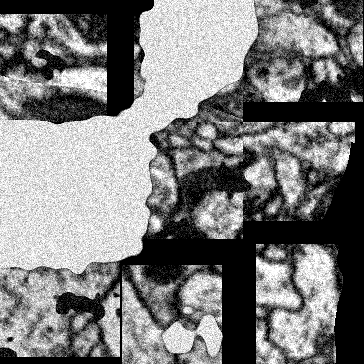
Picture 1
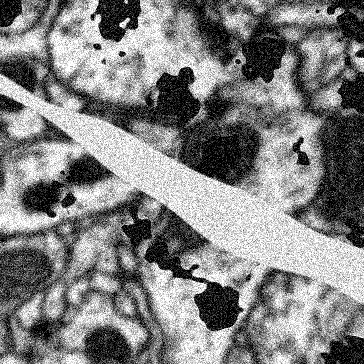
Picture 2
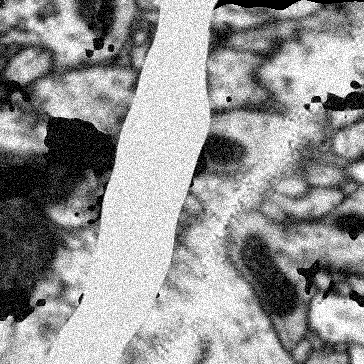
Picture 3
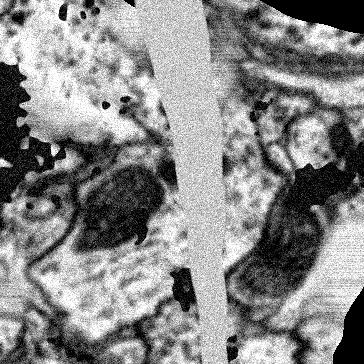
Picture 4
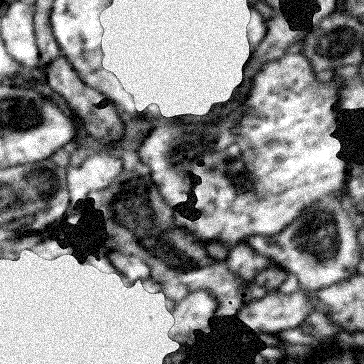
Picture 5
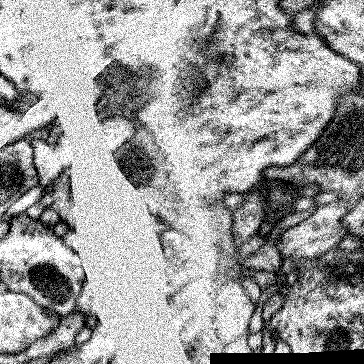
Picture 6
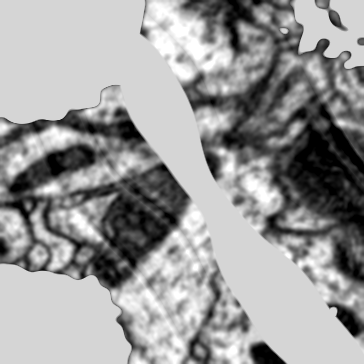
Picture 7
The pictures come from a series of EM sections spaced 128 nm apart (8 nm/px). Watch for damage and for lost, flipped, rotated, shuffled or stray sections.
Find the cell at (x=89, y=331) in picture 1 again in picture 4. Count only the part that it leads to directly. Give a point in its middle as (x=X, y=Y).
(x=124, y=354)

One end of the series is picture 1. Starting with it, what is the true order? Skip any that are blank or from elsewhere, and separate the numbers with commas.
1, 3, 7, 2, 4, 6, 5

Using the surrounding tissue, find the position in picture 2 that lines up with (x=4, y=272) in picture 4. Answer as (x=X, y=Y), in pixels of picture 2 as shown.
(x=123, y=269)

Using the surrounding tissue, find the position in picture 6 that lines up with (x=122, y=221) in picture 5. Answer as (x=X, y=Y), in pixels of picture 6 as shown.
(x=141, y=184)

